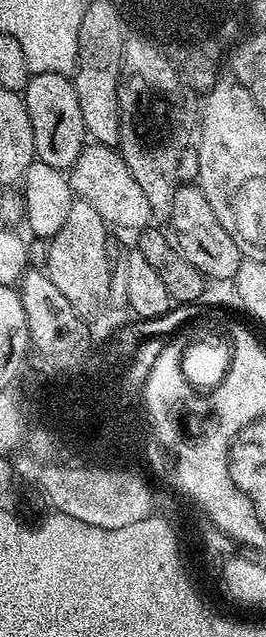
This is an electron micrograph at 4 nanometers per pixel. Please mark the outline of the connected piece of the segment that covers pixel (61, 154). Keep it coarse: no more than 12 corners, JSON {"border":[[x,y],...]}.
{"border":[[36,72],[21,95],[35,159],[71,169],[88,139],[74,79]]}

